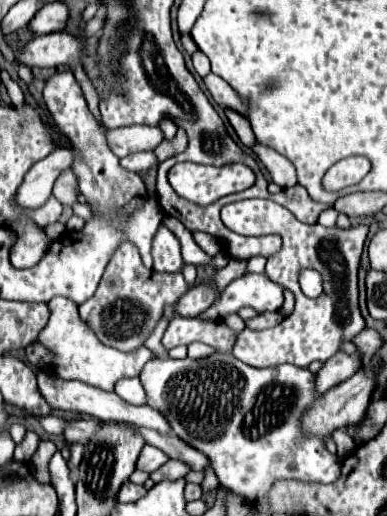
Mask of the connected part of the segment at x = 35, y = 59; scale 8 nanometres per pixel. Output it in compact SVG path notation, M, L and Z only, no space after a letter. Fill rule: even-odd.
M59 31L59 33L49 33L49 35L39 35L33 41L29 41L23 51L17 55L19 63L27 63L29 67L59 67L59 65L69 65L75 79L79 81L87 105L91 109L91 113L95 115L95 119L103 128L101 114L99 110L99 95L93 89L89 77L83 71L83 63L81 57L85 55L85 45L83 39L67 33L67 31Z

